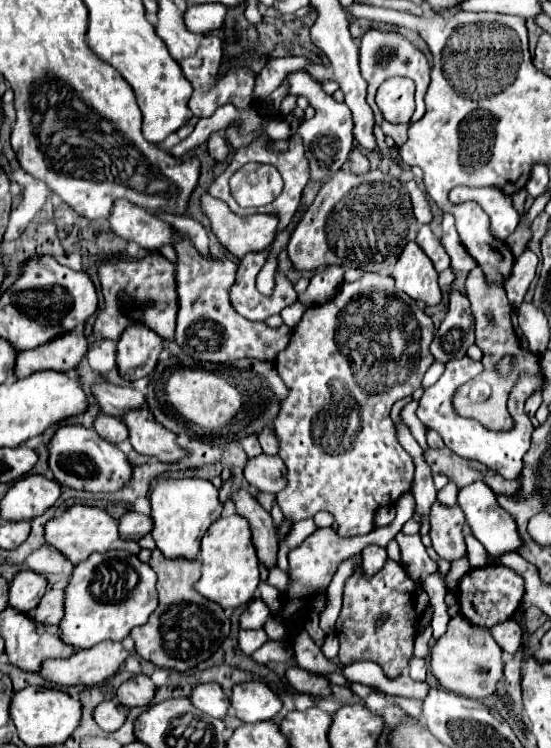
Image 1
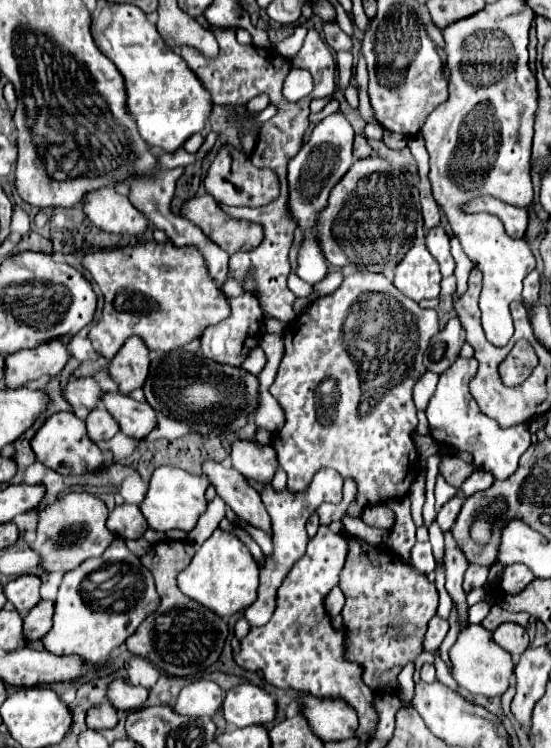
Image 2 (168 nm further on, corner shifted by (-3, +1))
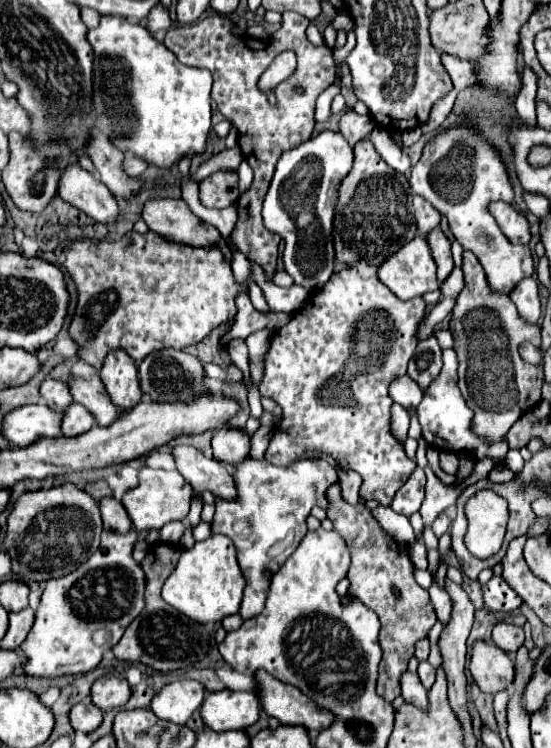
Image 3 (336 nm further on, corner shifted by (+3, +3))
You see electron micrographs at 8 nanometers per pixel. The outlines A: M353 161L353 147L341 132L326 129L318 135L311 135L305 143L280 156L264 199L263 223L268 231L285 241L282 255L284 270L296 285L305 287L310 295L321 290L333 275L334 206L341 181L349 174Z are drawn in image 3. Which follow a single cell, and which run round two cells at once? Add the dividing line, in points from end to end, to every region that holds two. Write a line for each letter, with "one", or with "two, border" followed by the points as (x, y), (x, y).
A: one

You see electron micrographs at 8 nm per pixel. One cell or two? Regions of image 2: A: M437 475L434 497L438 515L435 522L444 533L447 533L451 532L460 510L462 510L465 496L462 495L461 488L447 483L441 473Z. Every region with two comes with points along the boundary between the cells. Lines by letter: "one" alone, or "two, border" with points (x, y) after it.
A: two, border (461, 495), (459, 494), (451, 498), (438, 510)

